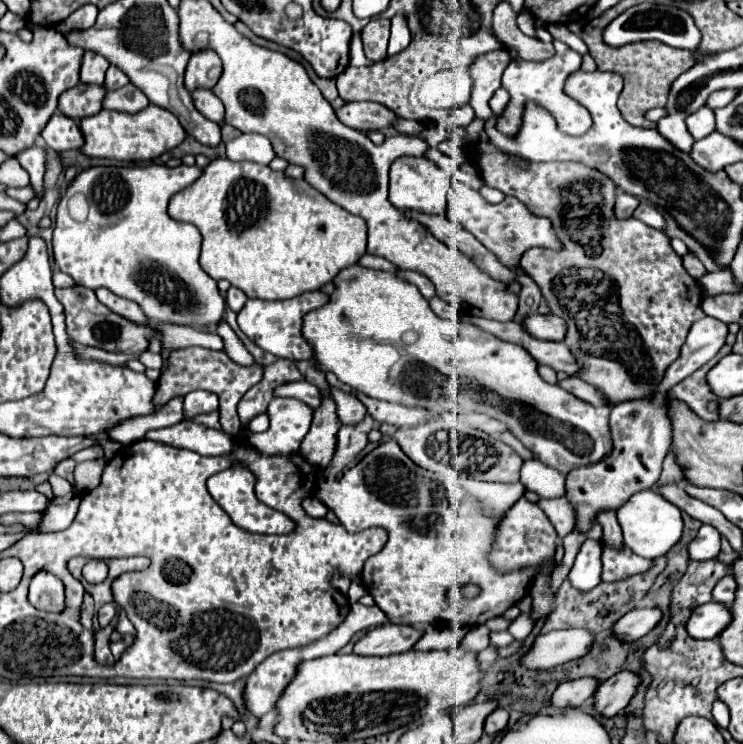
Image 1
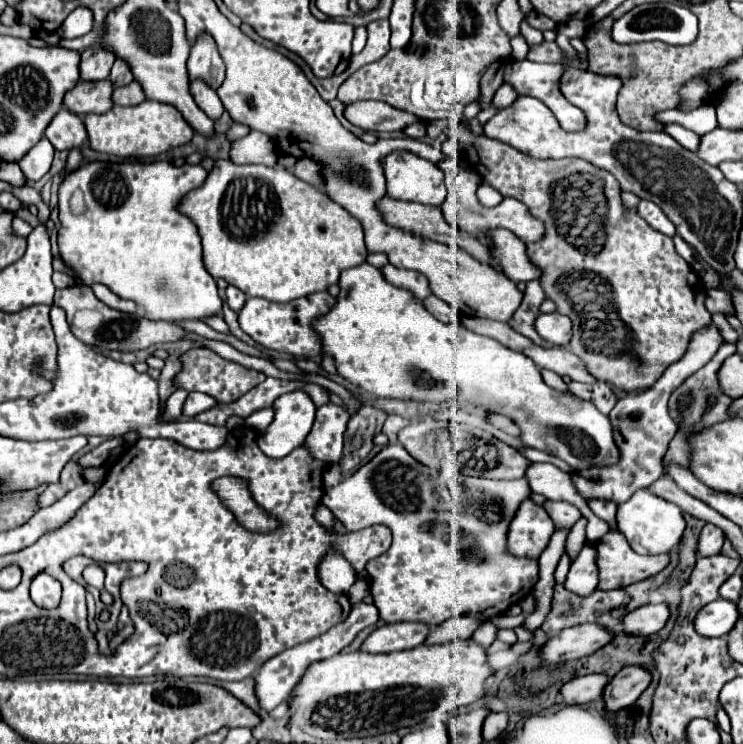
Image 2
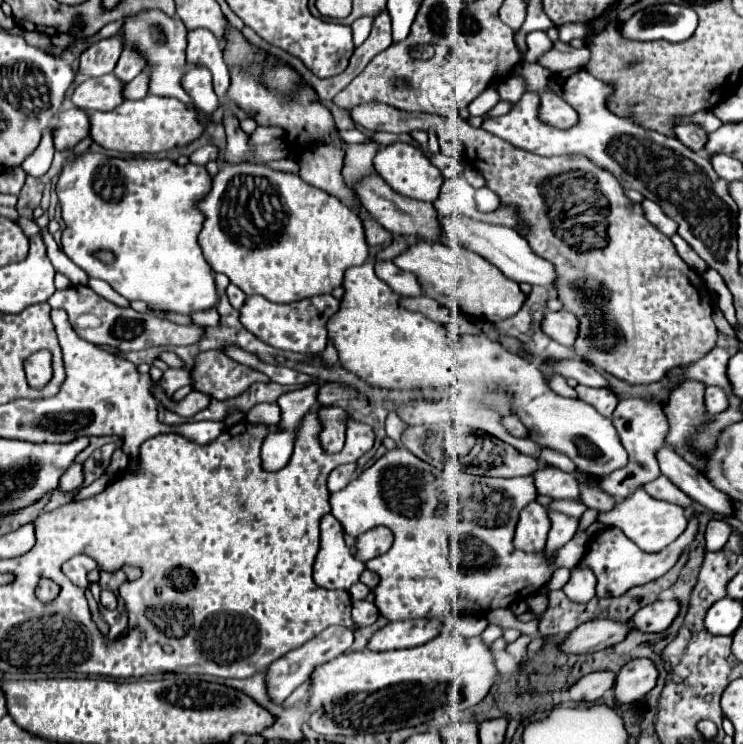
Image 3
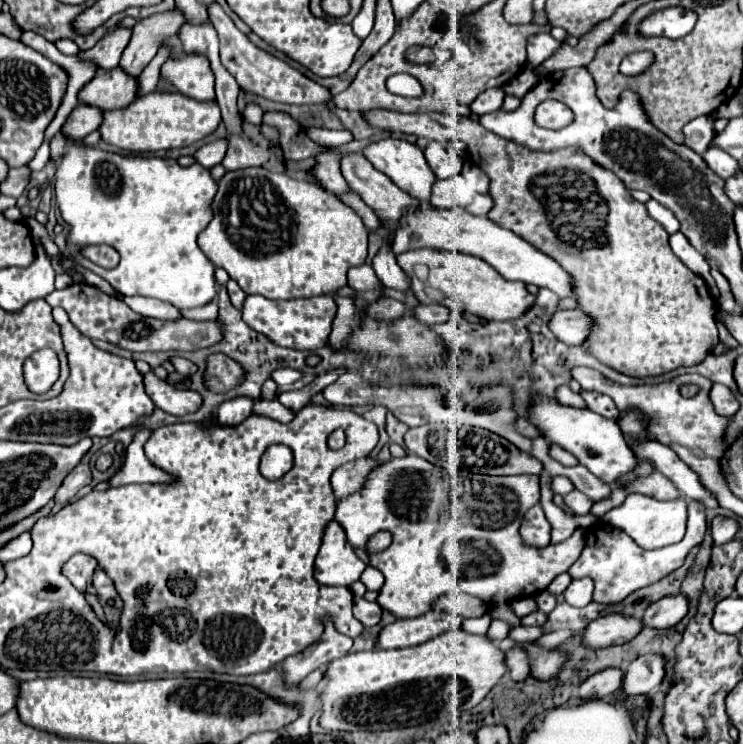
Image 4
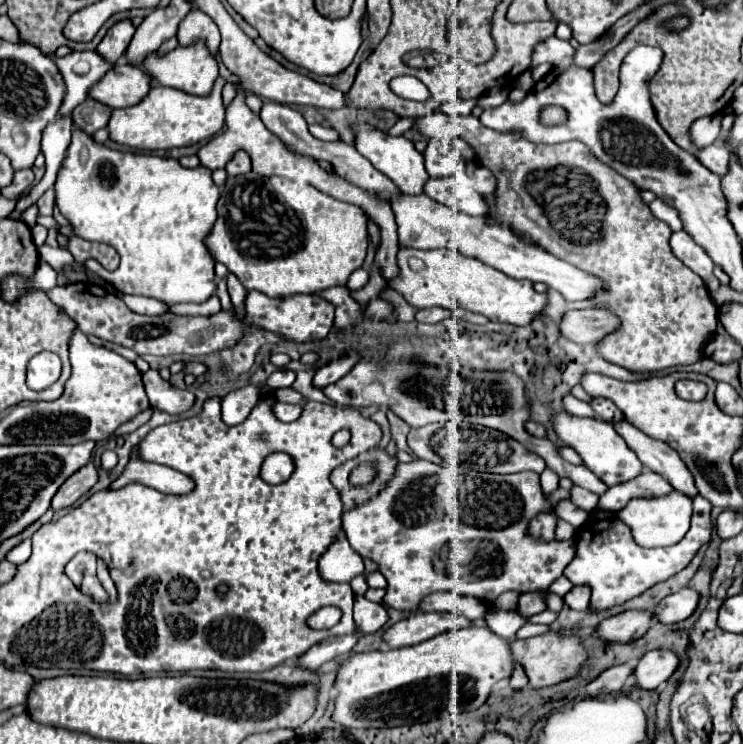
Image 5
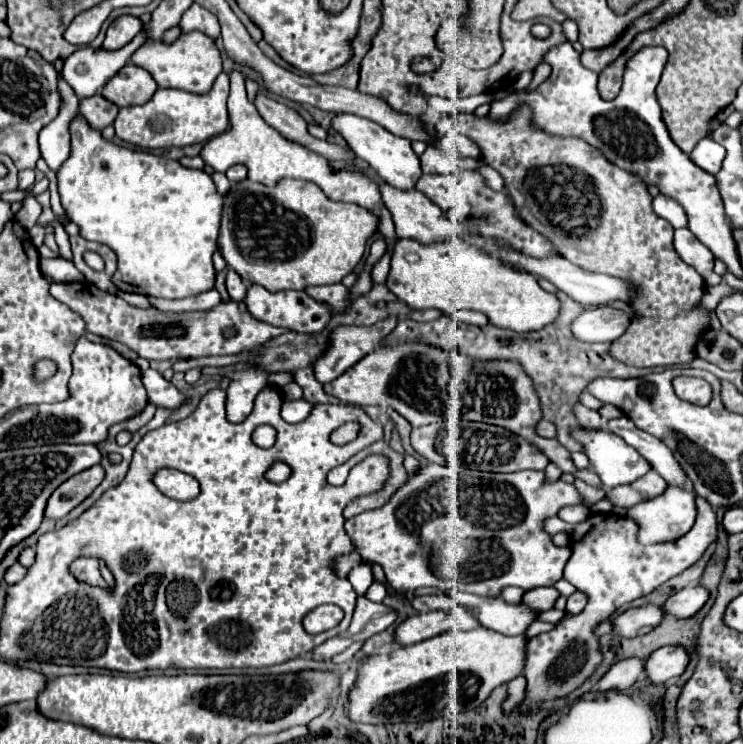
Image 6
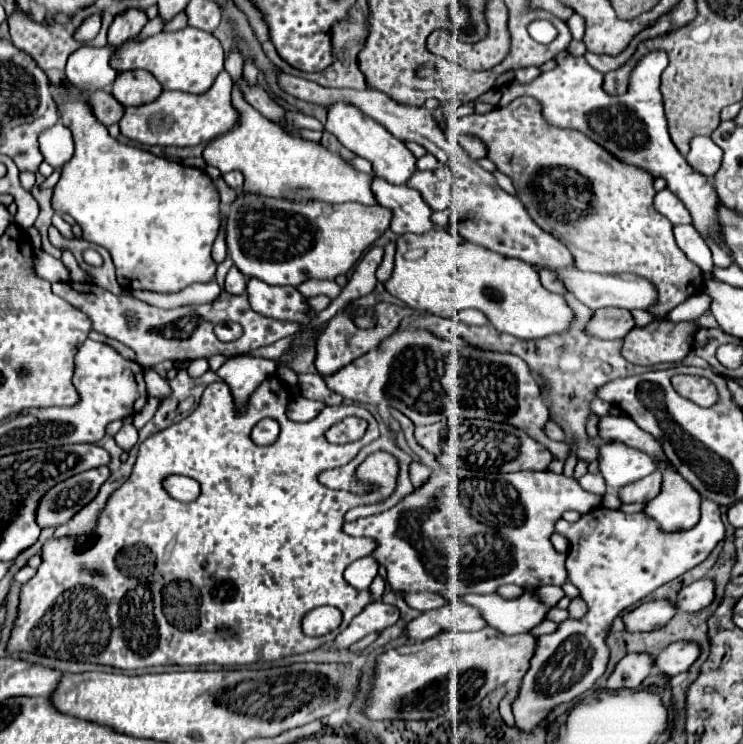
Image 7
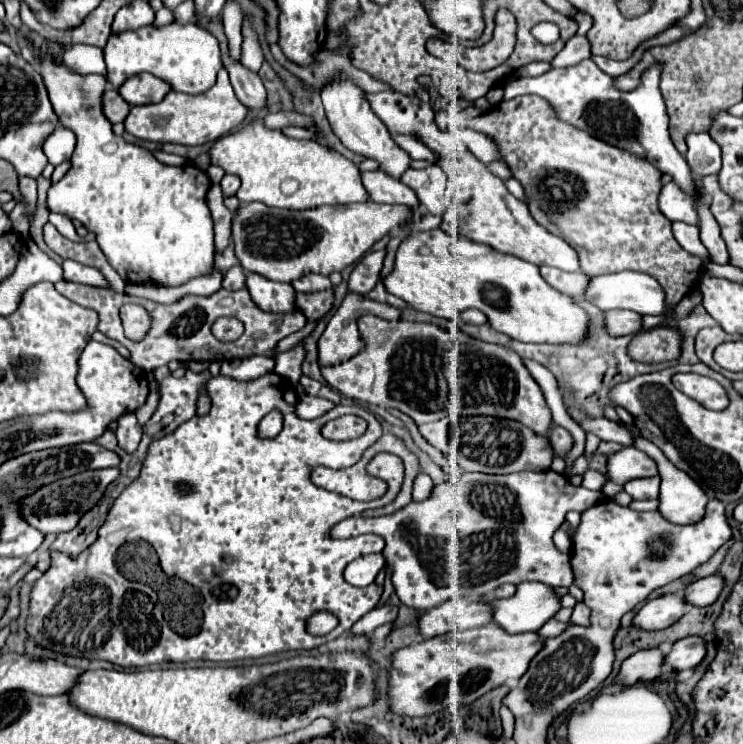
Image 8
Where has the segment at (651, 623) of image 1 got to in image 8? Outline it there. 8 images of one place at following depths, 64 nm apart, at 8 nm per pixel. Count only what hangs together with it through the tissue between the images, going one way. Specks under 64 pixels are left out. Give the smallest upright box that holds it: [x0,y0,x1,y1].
[686,574,724,606]

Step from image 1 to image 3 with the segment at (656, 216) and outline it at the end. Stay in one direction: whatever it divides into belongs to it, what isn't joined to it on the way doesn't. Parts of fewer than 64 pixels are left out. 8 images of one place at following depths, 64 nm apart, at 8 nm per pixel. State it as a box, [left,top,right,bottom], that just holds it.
[642,200,678,236]

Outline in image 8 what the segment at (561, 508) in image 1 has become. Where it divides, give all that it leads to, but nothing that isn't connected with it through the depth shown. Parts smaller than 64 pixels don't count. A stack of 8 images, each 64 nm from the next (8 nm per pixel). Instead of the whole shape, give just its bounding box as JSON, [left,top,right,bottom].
[582,470,606,492]

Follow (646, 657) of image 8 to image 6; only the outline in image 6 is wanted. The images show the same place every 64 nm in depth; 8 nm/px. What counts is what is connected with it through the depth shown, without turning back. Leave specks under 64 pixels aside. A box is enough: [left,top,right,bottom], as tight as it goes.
[596,658,644,690]

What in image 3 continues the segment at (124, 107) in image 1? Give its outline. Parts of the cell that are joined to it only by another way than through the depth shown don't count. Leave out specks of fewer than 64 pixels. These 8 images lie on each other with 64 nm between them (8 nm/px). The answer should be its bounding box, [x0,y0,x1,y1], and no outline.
[124,68,150,100]

